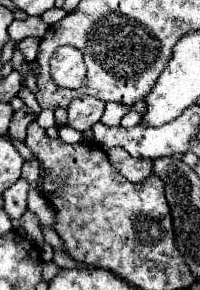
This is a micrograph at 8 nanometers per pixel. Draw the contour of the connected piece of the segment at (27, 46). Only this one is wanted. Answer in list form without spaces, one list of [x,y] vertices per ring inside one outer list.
[[[28,37],[19,43],[20,49],[27,60],[35,61],[38,53],[40,40],[40,38]]]

